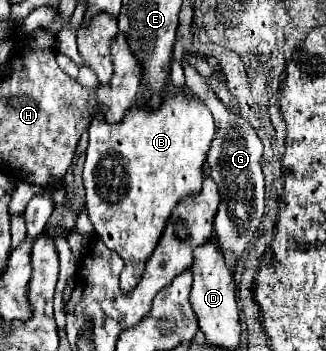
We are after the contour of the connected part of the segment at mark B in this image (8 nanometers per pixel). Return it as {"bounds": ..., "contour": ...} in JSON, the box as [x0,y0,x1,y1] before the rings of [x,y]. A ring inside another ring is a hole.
{"bounds":[83,87,215,293],"contour":[[[167,87],[167,91],[163,93],[163,105],[157,113],[151,113],[149,109],[129,109],[123,123],[117,125],[105,123],[101,115],[93,119],[89,127],[89,147],[83,169],[87,211],[97,237],[125,261],[125,269],[121,271],[119,283],[123,293],[133,291],[139,283],[145,263],[151,257],[159,237],[163,235],[163,229],[175,205],[183,197],[195,197],[199,193],[203,183],[203,163],[211,147],[213,133],[215,125],[211,111],[203,109],[203,105],[187,91],[179,91],[173,87]]]}

